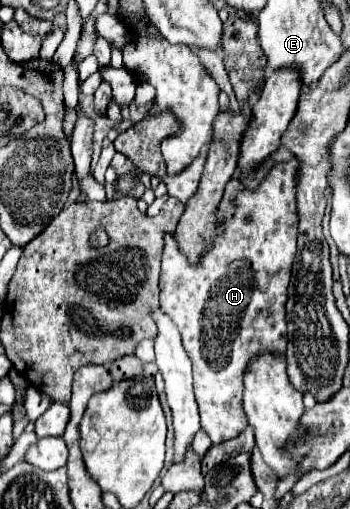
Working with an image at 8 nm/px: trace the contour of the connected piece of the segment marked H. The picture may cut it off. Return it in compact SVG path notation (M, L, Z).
M296 159L276 165L266 181L256 189L242 189L236 179L226 185L226 193L220 201L218 219L226 219L224 231L216 229L216 241L212 251L202 257L198 267L188 265L186 257L178 251L174 235L166 237L160 273L160 307L182 335L184 349L194 367L194 393L200 409L202 429L210 435L212 443L224 443L238 437L248 421L244 417L242 395L244 375L254 357L262 353L284 355L286 353L286 291L292 275L292 263L296 255Z

